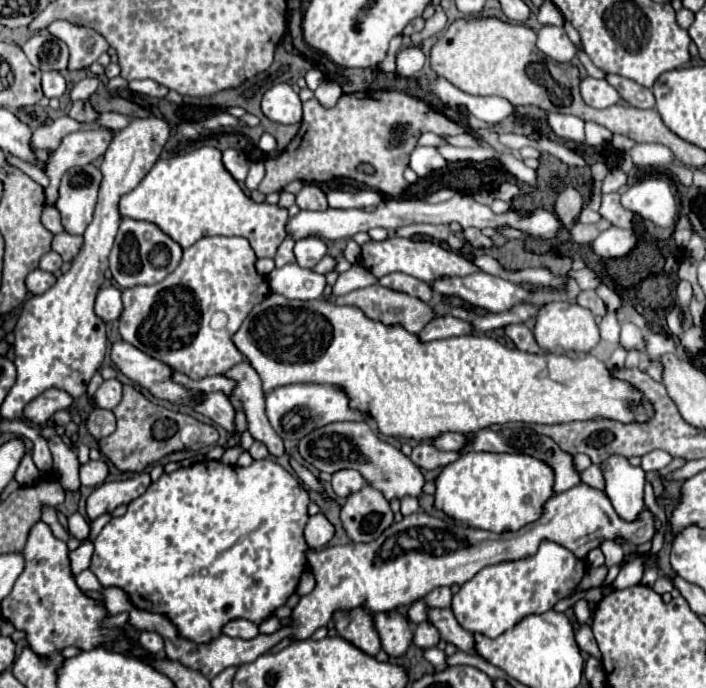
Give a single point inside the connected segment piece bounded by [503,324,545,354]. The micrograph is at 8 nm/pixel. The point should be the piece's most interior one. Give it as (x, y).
(521, 335)

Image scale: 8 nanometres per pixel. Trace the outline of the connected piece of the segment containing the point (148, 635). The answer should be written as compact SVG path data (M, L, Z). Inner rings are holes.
M141 632L139 644L141 644L147 652L151 652L151 654L163 652L163 638L161 638L159 634L155 634L155 632Z

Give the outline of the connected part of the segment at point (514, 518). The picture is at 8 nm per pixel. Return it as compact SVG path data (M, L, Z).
M467 452L435 478L435 508L457 522L491 532L519 530L541 516L543 504L553 496L553 470L527 454Z

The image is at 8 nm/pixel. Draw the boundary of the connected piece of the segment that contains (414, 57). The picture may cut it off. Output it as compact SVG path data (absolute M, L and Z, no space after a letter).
M409 46L409 48L401 48L397 52L397 72L405 78L411 78L415 72L419 72L425 64L425 54L415 48L415 46Z

